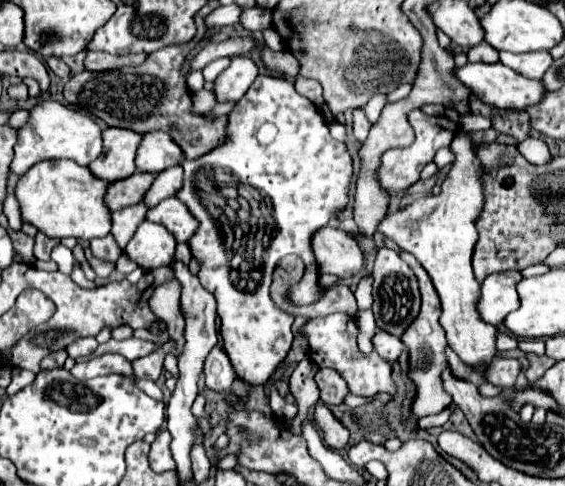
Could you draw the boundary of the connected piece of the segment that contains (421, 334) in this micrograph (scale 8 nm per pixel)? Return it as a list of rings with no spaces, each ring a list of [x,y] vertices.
[[[400,252],[400,256],[410,264],[410,268],[414,270],[418,284],[420,284],[420,294],[422,294],[422,308],[418,318],[406,328],[406,332],[400,336],[400,340],[408,346],[408,376],[416,386],[416,396],[412,400],[412,420],[418,422],[424,416],[432,416],[442,412],[444,408],[448,408],[448,404],[452,402],[452,396],[448,396],[448,392],[444,392],[444,386],[440,384],[440,376],[444,372],[444,368],[448,368],[448,360],[446,360],[446,336],[444,336],[444,328],[438,322],[440,316],[440,300],[438,294],[432,286],[430,276],[426,274],[426,270],[414,260],[412,254],[408,252]]]

